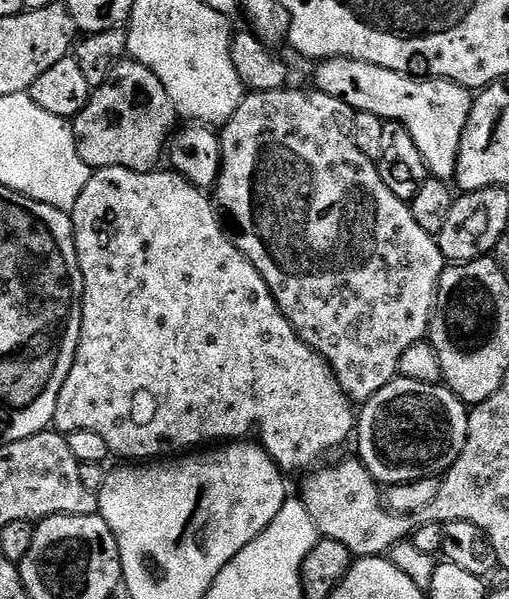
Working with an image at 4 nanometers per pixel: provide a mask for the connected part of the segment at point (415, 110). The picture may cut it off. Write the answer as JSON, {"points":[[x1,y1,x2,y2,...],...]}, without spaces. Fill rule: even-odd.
{"points":[[325,58,317,66,320,67,316,70,315,89,326,92,326,96,334,96,334,100,342,100,349,111,373,114,381,120,400,123,414,140,414,144,428,168,429,175,441,180,455,179,458,148,462,144,462,132,466,128,466,120,472,111,473,91,453,82,447,82,445,78,431,80,414,78,353,58]]}

